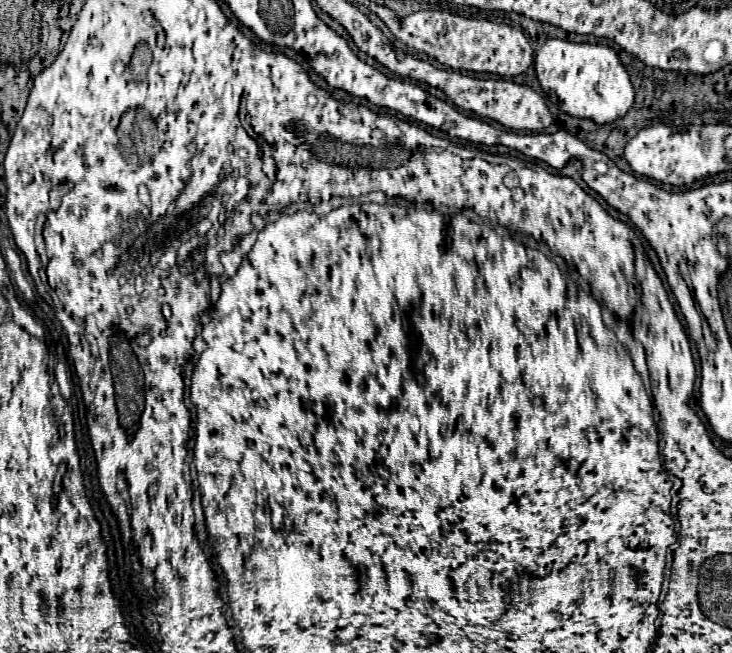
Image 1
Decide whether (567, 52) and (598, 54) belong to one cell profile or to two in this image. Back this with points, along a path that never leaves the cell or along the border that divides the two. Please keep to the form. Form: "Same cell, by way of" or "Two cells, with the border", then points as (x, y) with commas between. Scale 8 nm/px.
Same cell, by way of (583, 51)

